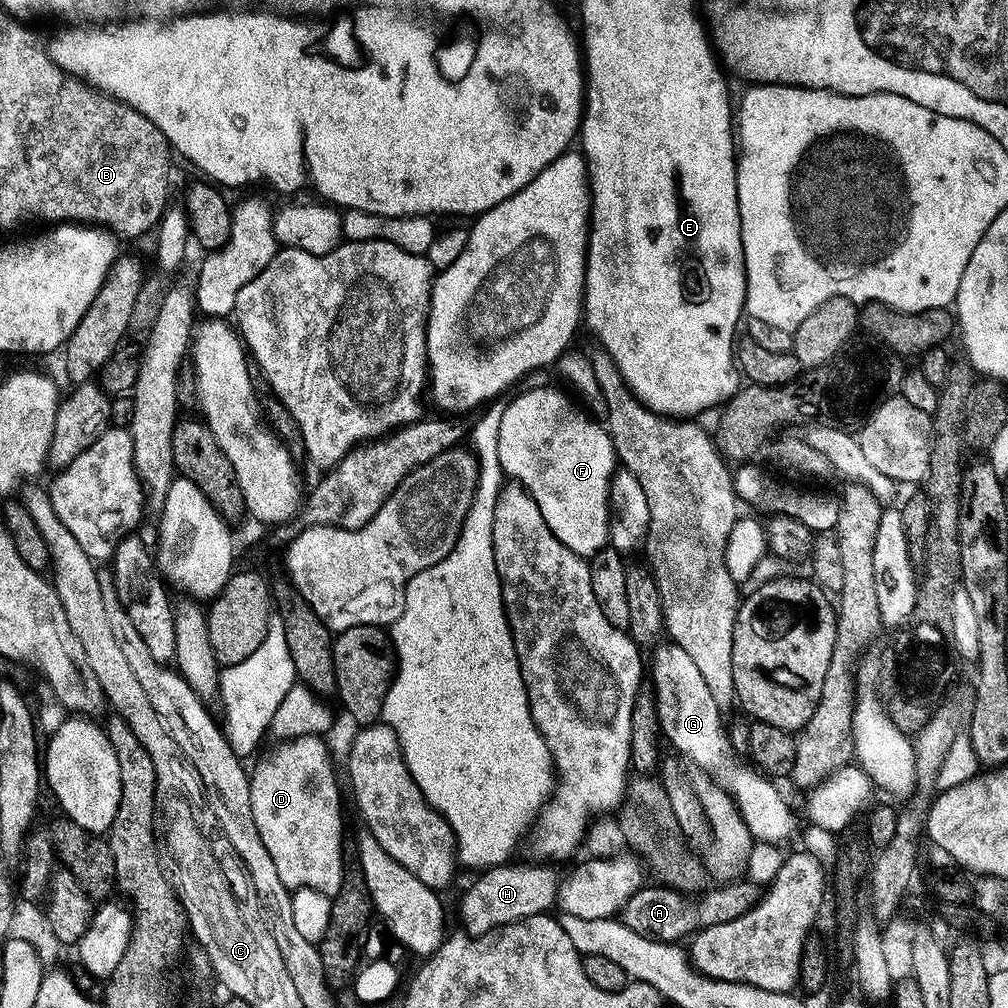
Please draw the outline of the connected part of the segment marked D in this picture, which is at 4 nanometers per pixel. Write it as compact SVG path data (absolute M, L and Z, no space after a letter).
M310 735L277 743L275 745L277 748L256 769L251 769L250 806L253 808L253 822L257 827L257 832L261 835L267 853L274 858L275 869L278 870L278 875L286 887L291 890L309 888L334 897L342 886L342 878L346 871L346 863L344 864L344 816L340 813L340 788L336 785L336 772L332 769L332 760L328 757L328 748L323 742L324 740L319 735Z

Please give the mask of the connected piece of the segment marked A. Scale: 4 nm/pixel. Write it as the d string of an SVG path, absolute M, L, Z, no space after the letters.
M749 880L731 881L708 888L697 899L660 884L653 885L642 886L626 901L620 911L620 919L636 934L664 943L677 943L702 928L733 921L755 906L764 893L763 885Z

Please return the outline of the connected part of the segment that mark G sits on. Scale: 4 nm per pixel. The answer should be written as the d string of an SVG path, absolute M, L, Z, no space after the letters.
M675 642L664 643L655 645L652 668L650 664L650 686L656 697L657 718L663 739L668 739L678 751L692 759L705 771L705 775L711 777L713 783L720 785L731 796L753 841L781 845L782 840L790 839L796 832L796 820L783 794L772 785L775 783L769 777L747 763L744 765L736 757L720 718L721 705L714 702L714 694L710 694L710 686L706 686L706 678L702 678L702 670L698 670L694 658Z

